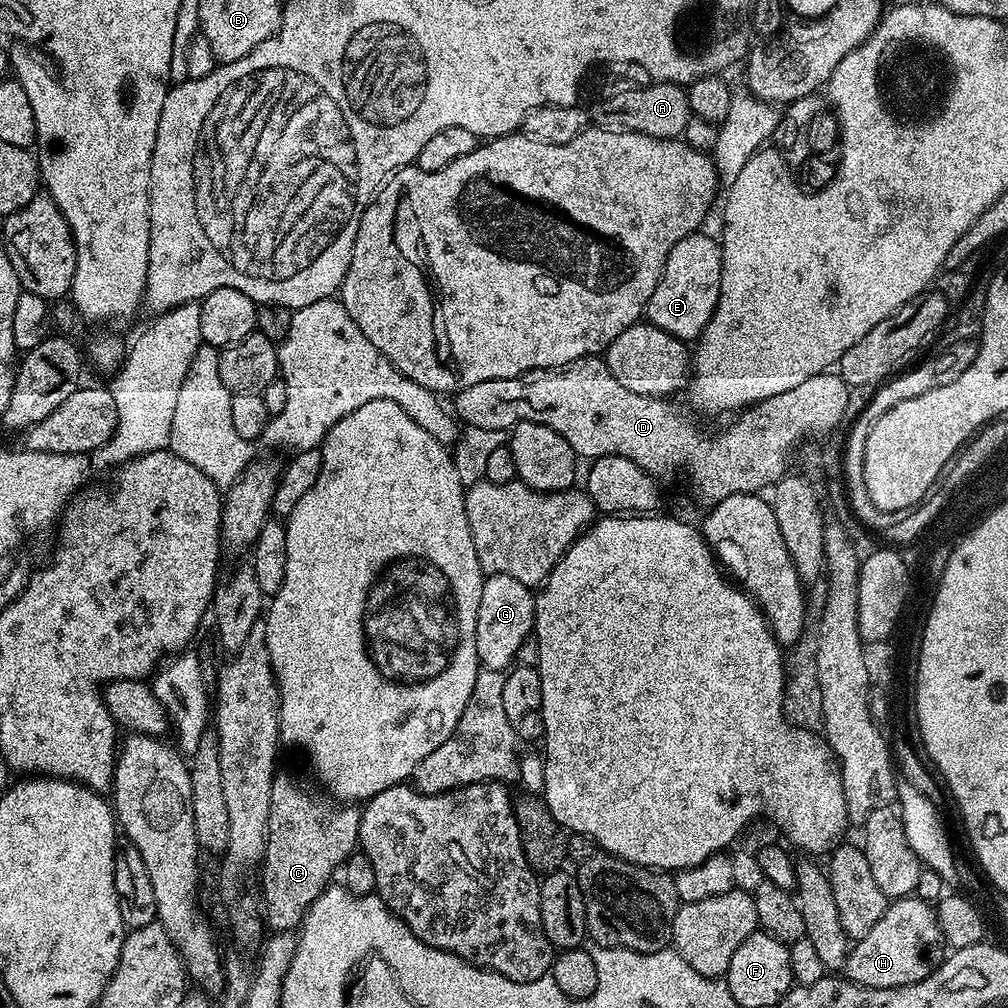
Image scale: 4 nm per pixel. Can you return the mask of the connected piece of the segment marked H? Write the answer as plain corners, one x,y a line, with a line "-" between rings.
896,898
889,903
882,918
878,918
878,922
870,930
870,934
866,934
866,938
855,941
854,946
849,947
842,972
847,979
862,986
901,988
907,984
922,982
930,973
940,967
945,956
946,941
940,929
940,921
936,919
935,907
924,900

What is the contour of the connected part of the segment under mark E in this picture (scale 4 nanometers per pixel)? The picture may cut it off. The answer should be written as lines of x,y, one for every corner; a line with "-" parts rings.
704,230
691,232
670,250
666,266
646,309
647,323
666,330
671,336
692,342
710,322
720,297
720,279
724,269
724,250
719,239
707,236

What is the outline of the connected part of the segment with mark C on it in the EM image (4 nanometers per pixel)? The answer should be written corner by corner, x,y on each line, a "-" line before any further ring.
277,774
272,778
272,789
270,790
270,810
268,811
268,831
266,833
266,839
264,841
264,854
262,857
262,863
258,868
258,876
260,872
260,892
258,891
259,899
262,901
262,916
266,921
269,929
276,932
286,932
295,929
297,925
304,919
304,913
314,901
320,897
320,893
325,888
329,887
331,878
333,879
334,873
339,869
339,866
347,856
351,856
353,852
357,851
358,841
360,839
360,813
361,809
356,806
341,806
339,803
333,802
331,799
325,798
323,795
311,796
306,789
300,784
295,784
288,776
283,774

